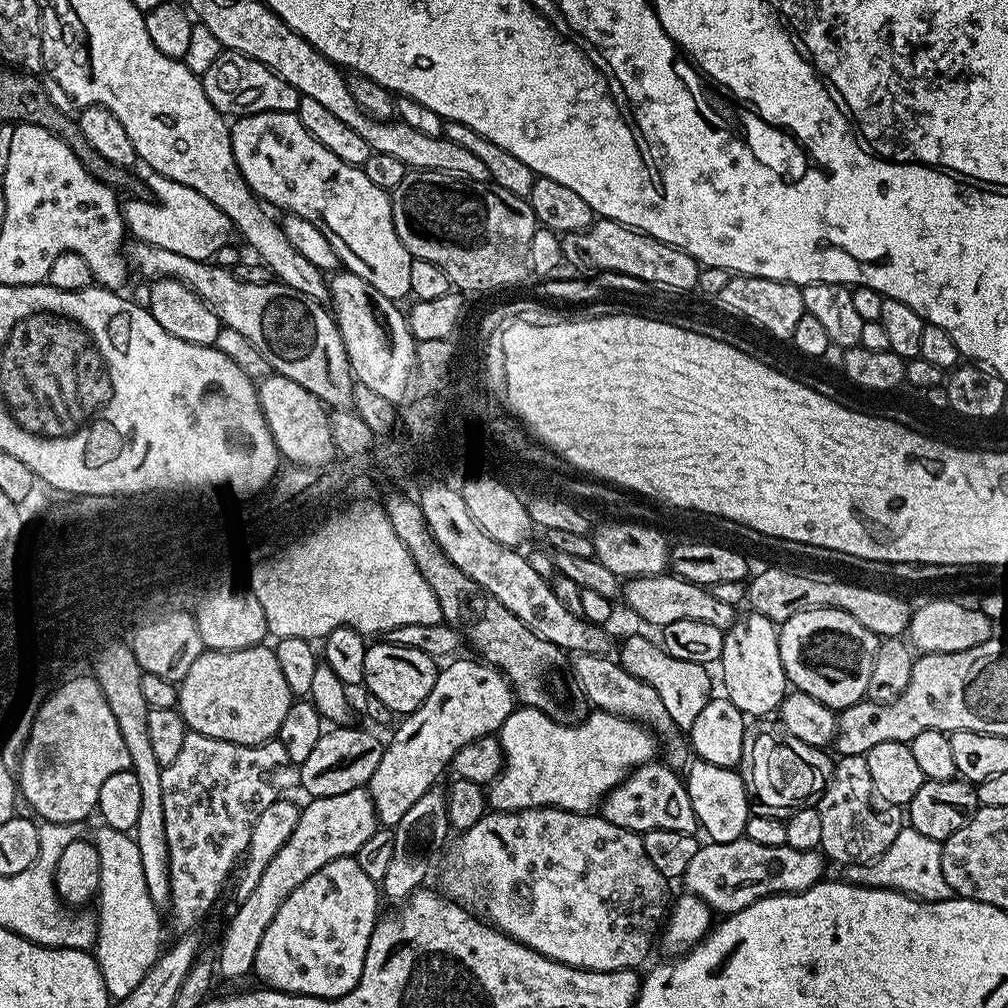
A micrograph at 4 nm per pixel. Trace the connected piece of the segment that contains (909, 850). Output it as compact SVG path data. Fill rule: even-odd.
M911 826L901 828L898 838L890 842L890 846L877 860L871 864L850 864L843 869L842 876L847 883L864 884L868 888L889 888L895 892L904 892L917 900L950 900L954 893L942 876L941 841L926 838L926 834L918 834Z

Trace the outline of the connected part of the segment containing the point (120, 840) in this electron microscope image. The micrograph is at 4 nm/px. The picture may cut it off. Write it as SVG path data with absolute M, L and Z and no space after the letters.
M101 823L90 834L90 839L98 850L99 890L97 934L94 945L96 964L106 982L109 997L120 999L128 997L135 986L145 977L153 962L163 949L162 922L159 907L150 898L146 887L146 876L142 869L142 858L133 835L114 830Z

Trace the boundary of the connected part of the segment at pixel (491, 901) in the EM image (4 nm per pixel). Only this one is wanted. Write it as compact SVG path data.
M523 808L517 812L489 811L470 830L459 833L455 837L456 845L447 849L448 857L444 860L444 869L440 872L440 884L438 888L449 900L460 904L477 917L483 918L493 928L517 940L519 944L533 948L538 954L542 954L551 960L557 960L559 964L569 964L575 968L585 968L595 972L609 972L610 970L622 970L630 968L639 969L640 963L648 956L652 948L652 939L657 939L662 925L666 920L666 913L670 908L668 898L669 881L654 867L646 855L643 835L639 832L631 832L622 826L614 826L614 822L605 820L603 815L589 814L587 812L571 812L561 808Z

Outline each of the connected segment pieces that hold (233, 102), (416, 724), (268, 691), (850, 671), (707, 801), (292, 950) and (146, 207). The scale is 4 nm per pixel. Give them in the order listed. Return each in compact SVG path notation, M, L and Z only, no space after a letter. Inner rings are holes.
M221 51L217 60L211 63L210 68L202 75L206 98L221 116L235 118L249 116L259 112L296 112L300 106L300 92L290 86L274 70L262 66L254 58L250 58L241 52Z
M476 658L471 659L472 660L453 659L451 662L448 662L453 662L453 664L448 664L445 668L443 665L443 667L441 667L436 673L434 690L430 690L430 694L426 694L426 702L422 702L422 706L418 706L418 710L407 713L407 715L405 715L403 719L395 725L392 733L396 733L393 734L392 741L390 739L387 741L384 753L382 754L382 762L378 762L378 770L374 770L374 774L368 780L366 785L368 793L372 795L372 801L376 807L376 819L381 825L394 826L398 822L402 822L403 816L406 815L406 810L410 810L410 806L414 806L414 802L418 802L418 798L422 798L422 794L426 794L429 790L431 790L431 788L437 787L439 780L436 779L438 779L444 771L446 773L449 771L454 754L458 750L462 750L462 746L466 746L470 742L474 742L483 736L490 736L499 733L500 728L506 722L506 718L514 711L514 688L510 683L509 677L505 675L505 673L501 672L500 669L493 668L490 664L485 664Z
M268 646L243 648L233 652L201 651L201 656L192 660L192 665L178 680L180 702L178 710L188 723L191 731L206 734L210 738L218 738L235 744L265 744L279 733L282 718L286 718L286 710L294 703L290 686L286 686L286 677L278 667L275 651Z
M807 608L779 625L780 657L789 685L818 698L826 707L843 710L860 703L868 694L878 639L869 625L833 608Z
M694 758L687 765L684 781L697 823L711 843L732 842L744 836L750 815L750 797L745 792L744 779L739 771Z
M355 856L334 858L334 862L326 862L318 874L306 878L278 906L278 912L262 934L262 942L258 946L258 954L254 954L252 972L261 985L277 988L290 994L306 994L314 998L338 998L342 994L350 994L354 986L362 978L362 966L366 962L366 950L370 946L372 932L376 928L377 881L371 880L358 866Z
M152 174L147 181L151 198L129 199L122 208L127 231L131 235L133 232L139 243L162 246L162 250L174 250L174 254L182 254L186 258L211 261L216 251L233 239L230 218L226 218L210 198L202 198L198 190L182 186L182 182L174 182L165 176Z

